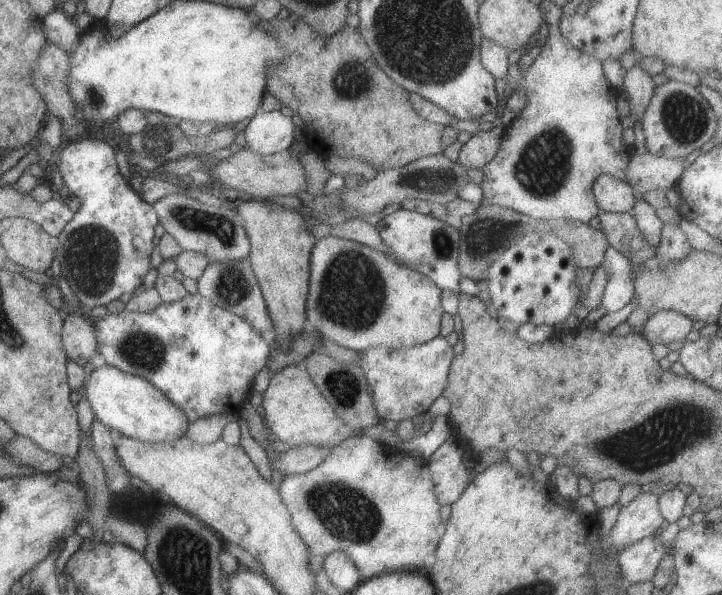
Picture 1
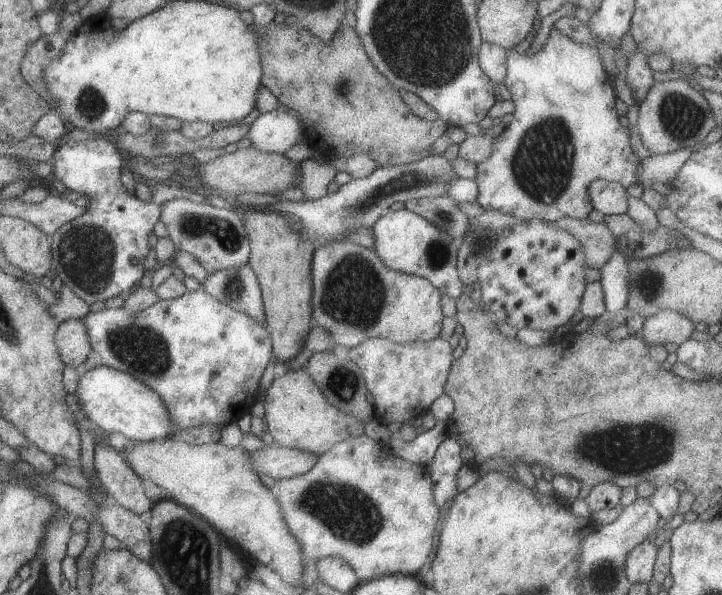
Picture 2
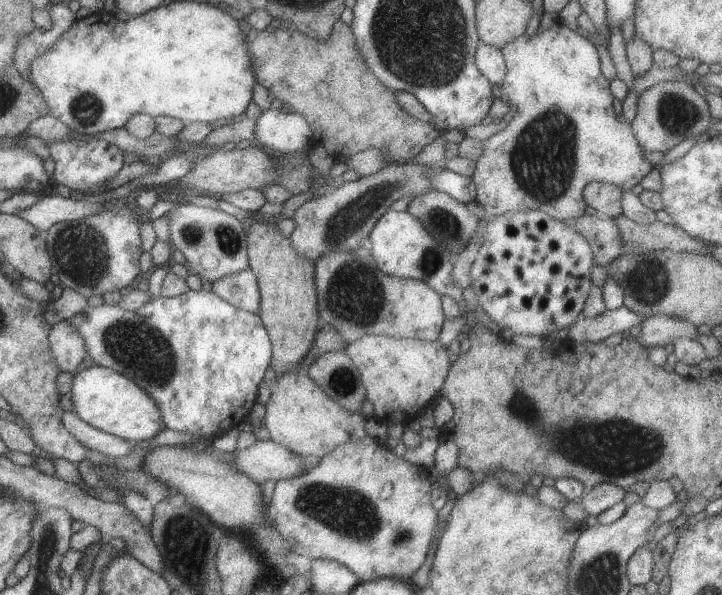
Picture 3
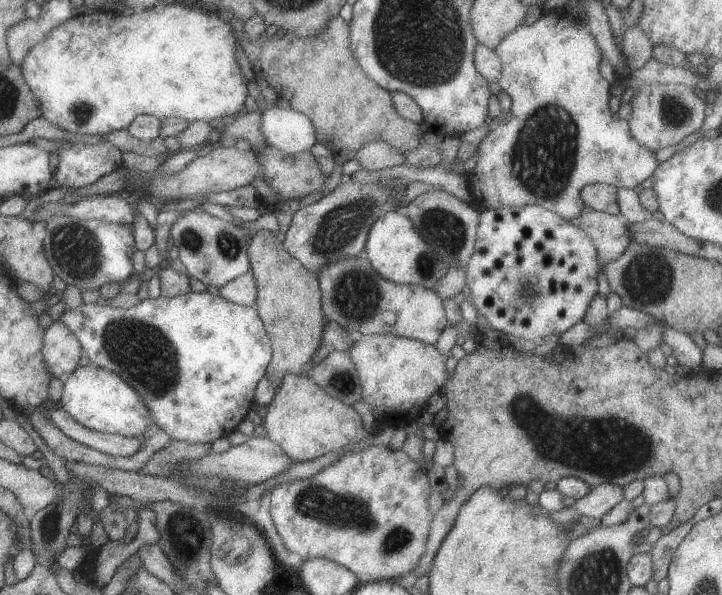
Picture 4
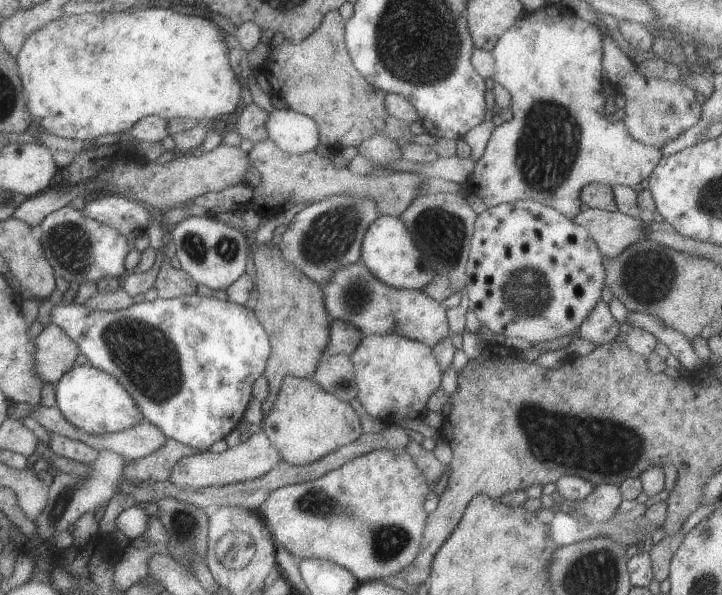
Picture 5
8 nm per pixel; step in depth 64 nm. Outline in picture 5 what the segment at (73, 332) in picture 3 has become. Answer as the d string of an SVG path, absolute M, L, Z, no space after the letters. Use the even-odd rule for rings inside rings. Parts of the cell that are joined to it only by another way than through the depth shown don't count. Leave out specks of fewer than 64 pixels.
M47 324L47 328L35 338L35 372L45 384L57 384L65 372L75 368L75 358L81 354L79 346L65 334L57 324Z

